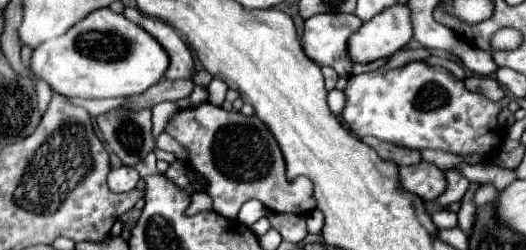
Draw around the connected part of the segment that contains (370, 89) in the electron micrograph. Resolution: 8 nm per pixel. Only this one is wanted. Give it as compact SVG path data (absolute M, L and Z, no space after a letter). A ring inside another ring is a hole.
M412 61L400 69L386 73L364 73L348 79L344 123L356 137L372 135L380 141L404 145L408 149L440 149L460 157L490 155L490 119L492 119L492 151L504 143L504 127L498 123L500 111L508 105L508 97L492 101L482 93L472 93L442 67L430 67Z

